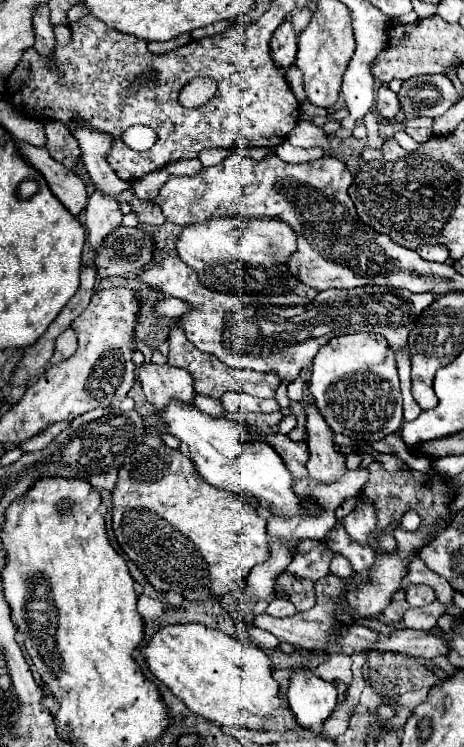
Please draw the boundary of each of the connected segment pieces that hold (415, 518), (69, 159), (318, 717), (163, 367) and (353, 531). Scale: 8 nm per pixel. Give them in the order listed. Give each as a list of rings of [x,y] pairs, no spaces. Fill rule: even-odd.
[[[408,510],[408,512],[402,516],[402,522],[400,522],[400,526],[402,526],[406,532],[416,532],[416,528],[420,528],[420,524],[422,524],[420,516],[418,516],[416,512],[412,512],[412,510]]]
[[[44,122],[46,130],[46,150],[58,162],[62,162],[68,170],[76,170],[80,164],[80,146],[76,138],[68,132],[68,128],[60,122]]]
[[[308,668],[290,670],[288,702],[298,724],[320,728],[336,708],[336,686],[312,674]]]
[[[142,362],[138,366],[138,380],[144,388],[144,396],[158,410],[170,398],[178,398],[182,402],[192,402],[194,398],[194,382],[190,372],[184,368],[170,368],[170,364]]]
[[[360,492],[356,498],[356,508],[342,518],[342,526],[354,542],[368,544],[368,538],[376,528],[376,510],[372,502],[364,500],[364,492]]]

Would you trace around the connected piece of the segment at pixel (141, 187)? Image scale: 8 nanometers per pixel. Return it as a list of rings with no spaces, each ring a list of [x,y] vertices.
[[[160,168],[160,172],[150,172],[148,176],[142,176],[140,180],[136,180],[132,184],[132,190],[134,190],[134,196],[140,198],[140,200],[154,200],[158,190],[162,188],[162,184],[170,178],[168,170],[166,168]]]

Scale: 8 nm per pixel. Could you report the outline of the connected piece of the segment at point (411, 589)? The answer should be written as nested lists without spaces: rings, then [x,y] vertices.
[[[410,584],[408,588],[406,588],[406,602],[410,604],[410,606],[428,606],[428,604],[432,604],[436,600],[436,596],[434,596],[434,592],[432,592],[432,588],[428,588],[428,586],[424,586],[424,584]]]

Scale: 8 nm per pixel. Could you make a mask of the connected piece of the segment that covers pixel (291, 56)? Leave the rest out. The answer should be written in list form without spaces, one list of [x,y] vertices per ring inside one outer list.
[[[284,22],[278,26],[270,40],[270,56],[278,70],[286,72],[296,62],[296,50],[298,50],[298,32],[294,30],[292,22]]]

